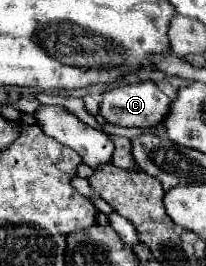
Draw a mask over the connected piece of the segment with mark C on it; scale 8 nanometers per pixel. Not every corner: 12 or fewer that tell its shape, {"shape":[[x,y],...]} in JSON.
{"shape":[[153,82],[103,94],[99,114],[115,126],[159,126],[169,112]]}

